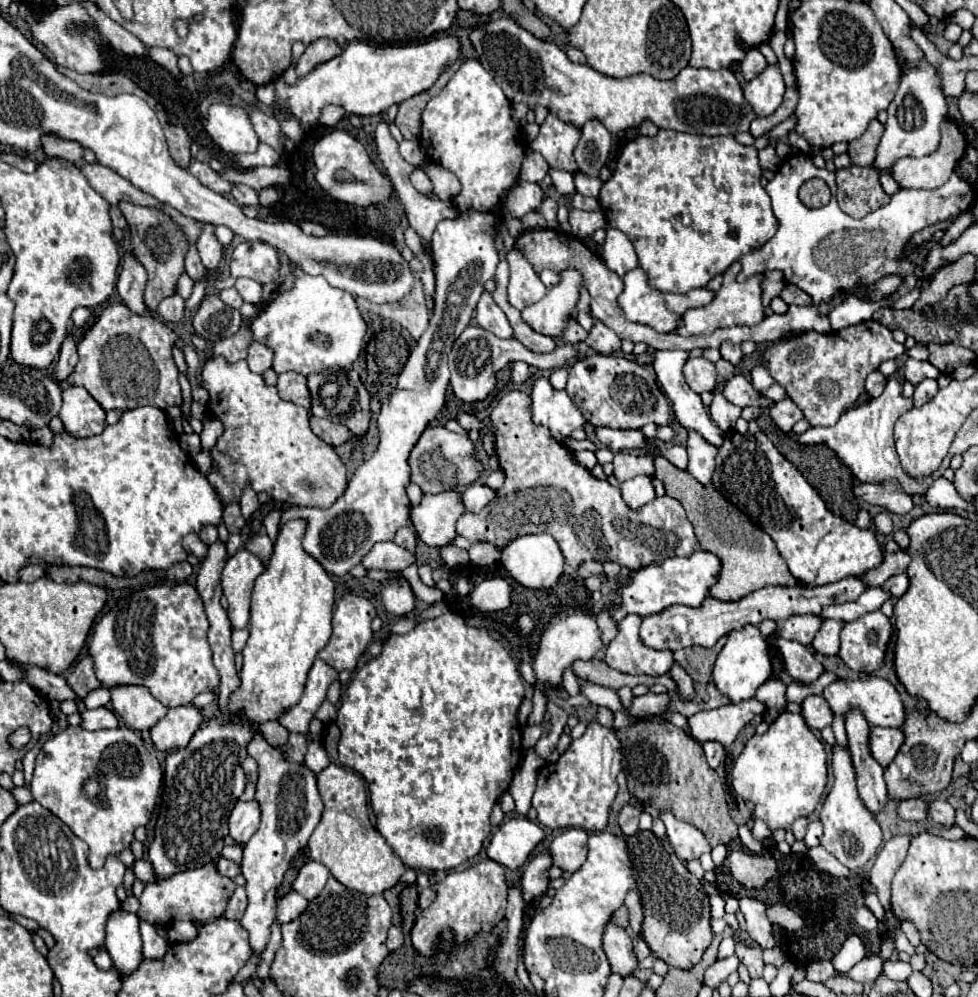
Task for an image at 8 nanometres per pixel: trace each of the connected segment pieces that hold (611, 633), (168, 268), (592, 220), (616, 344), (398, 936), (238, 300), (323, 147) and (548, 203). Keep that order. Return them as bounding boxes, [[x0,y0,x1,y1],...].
[[596,611,616,653],[118,201,188,311],[570,209,608,239],[586,321,620,355],[386,925,404,951],[220,287,242,309],[314,129,390,207],[538,197,558,229]]

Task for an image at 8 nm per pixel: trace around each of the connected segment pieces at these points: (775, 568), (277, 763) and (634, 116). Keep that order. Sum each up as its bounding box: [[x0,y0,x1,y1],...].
[[652,453,798,601],[240,733,322,953],[470,15,758,135]]

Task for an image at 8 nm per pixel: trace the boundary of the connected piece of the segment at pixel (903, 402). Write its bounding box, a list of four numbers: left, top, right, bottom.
[798,377,938,495]

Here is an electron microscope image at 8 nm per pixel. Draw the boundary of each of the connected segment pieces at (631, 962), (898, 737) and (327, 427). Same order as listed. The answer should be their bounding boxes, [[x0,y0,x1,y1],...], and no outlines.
[[604,921,638,977],[870,727,904,767],[310,417,352,447]]

